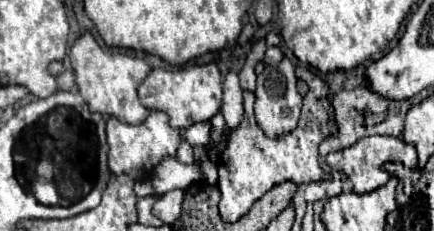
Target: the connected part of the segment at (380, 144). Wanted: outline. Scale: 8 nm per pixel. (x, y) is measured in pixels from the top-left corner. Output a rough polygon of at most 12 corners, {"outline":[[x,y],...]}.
{"outline":[[396,137],[360,139],[326,155],[354,193],[388,182],[384,163],[416,169],[416,149]]}

